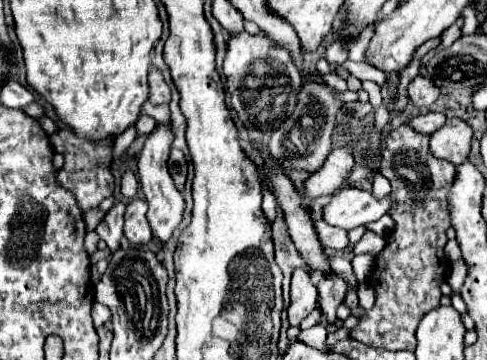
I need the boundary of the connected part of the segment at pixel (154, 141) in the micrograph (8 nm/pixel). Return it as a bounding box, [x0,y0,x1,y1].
[139,127,185,241]

